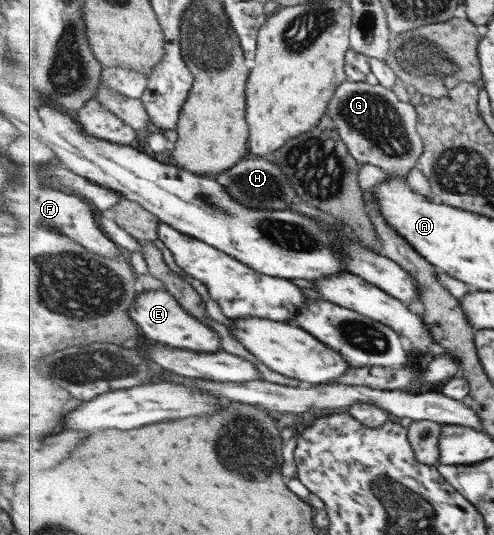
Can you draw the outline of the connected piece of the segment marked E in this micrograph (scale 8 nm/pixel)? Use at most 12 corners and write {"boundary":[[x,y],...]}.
{"boundary":[[163,287],[129,314],[149,339],[221,353],[219,335]]}

